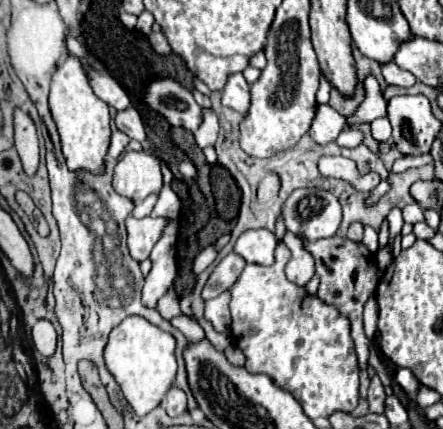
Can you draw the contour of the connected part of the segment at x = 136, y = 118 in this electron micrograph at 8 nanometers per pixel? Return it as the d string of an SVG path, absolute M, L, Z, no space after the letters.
M128 108L128 110L122 110L116 114L116 126L118 130L122 130L124 134L128 134L132 140L138 140L138 142L144 142L146 138L146 132L144 132L144 124L142 124L142 118L140 114L134 110L134 108Z

